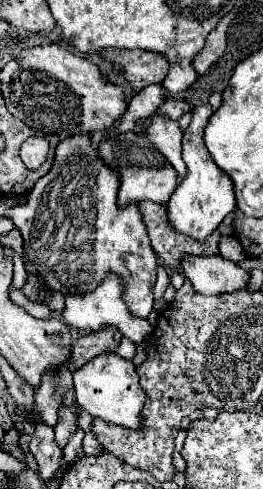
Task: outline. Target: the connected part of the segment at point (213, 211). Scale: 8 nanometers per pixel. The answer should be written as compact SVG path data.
M200 104L192 112L192 122L184 132L184 146L182 146L188 174L186 178L180 180L176 192L168 202L168 220L174 226L174 230L184 232L194 240L204 240L206 236L210 236L218 228L218 224L236 208L234 182L214 164L208 150L204 148L204 128L210 116L212 116L210 104Z

